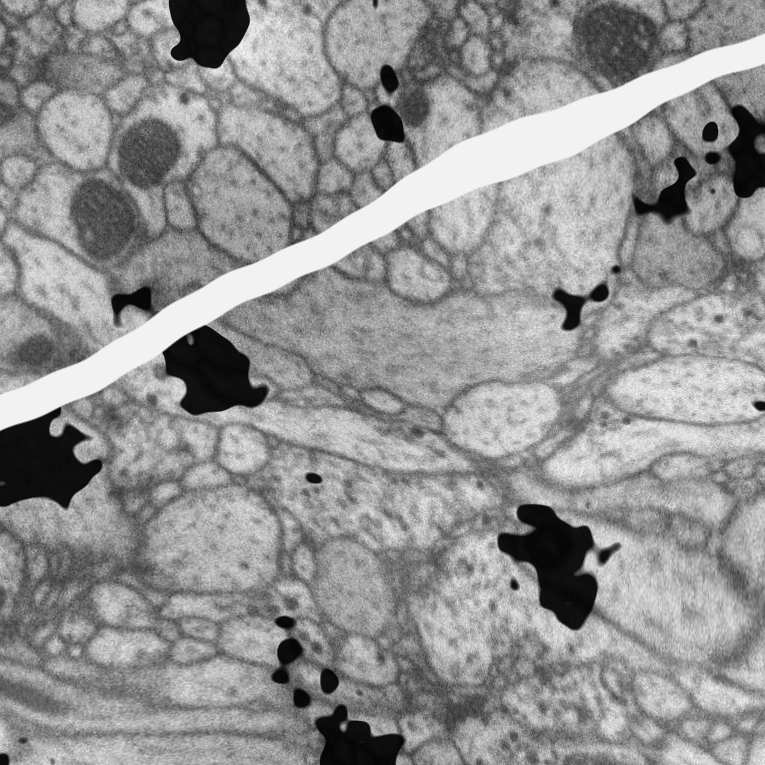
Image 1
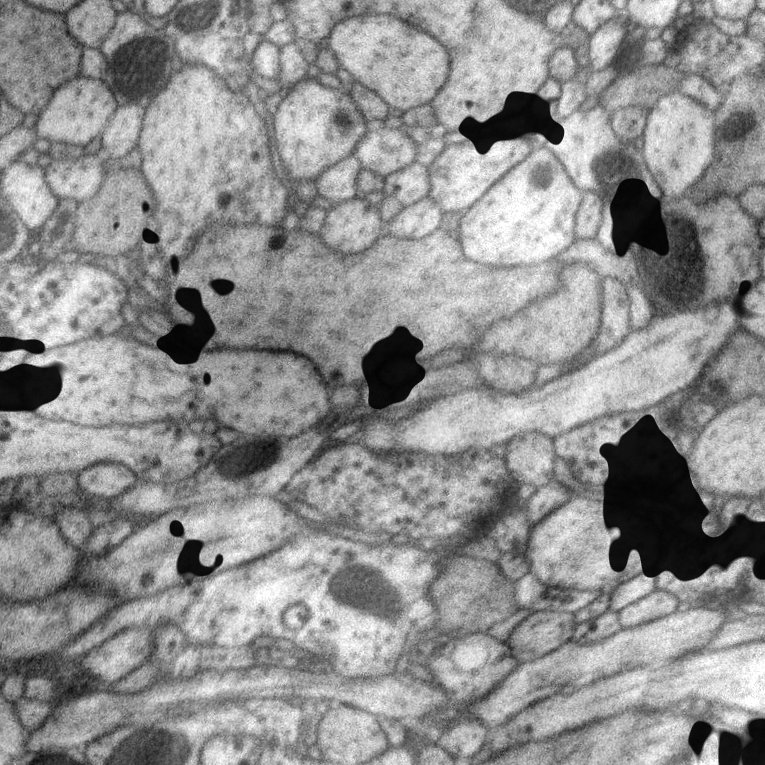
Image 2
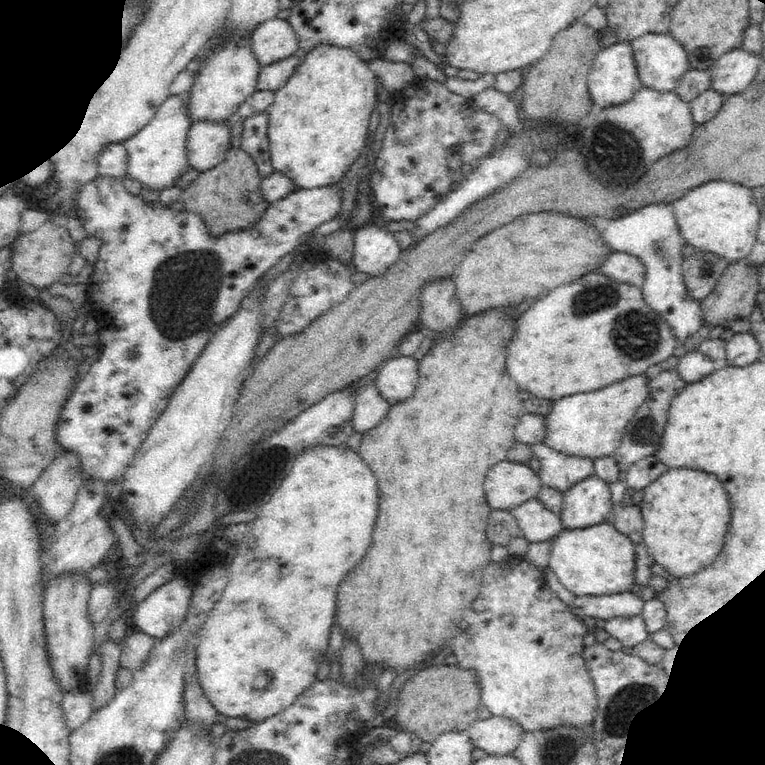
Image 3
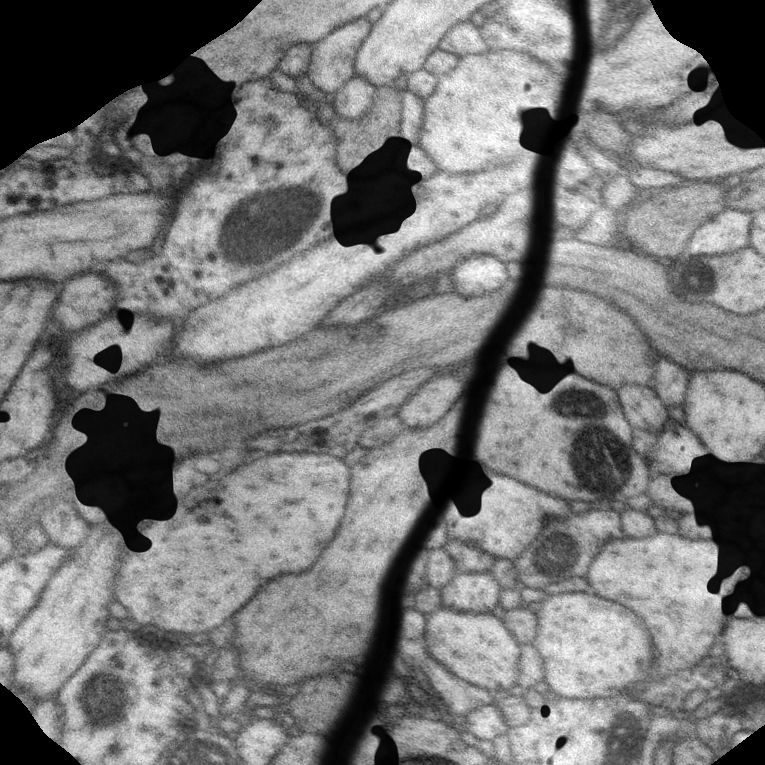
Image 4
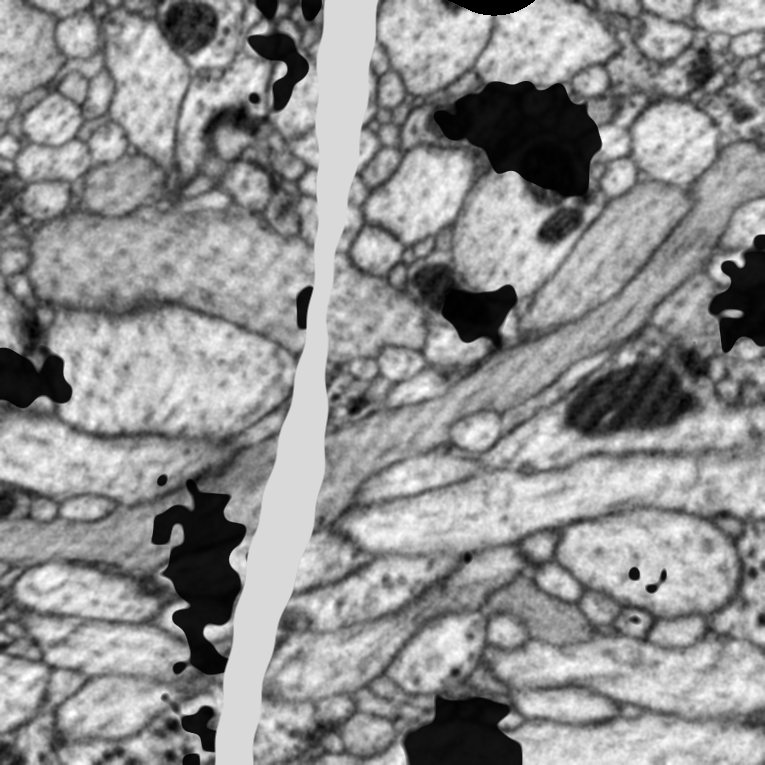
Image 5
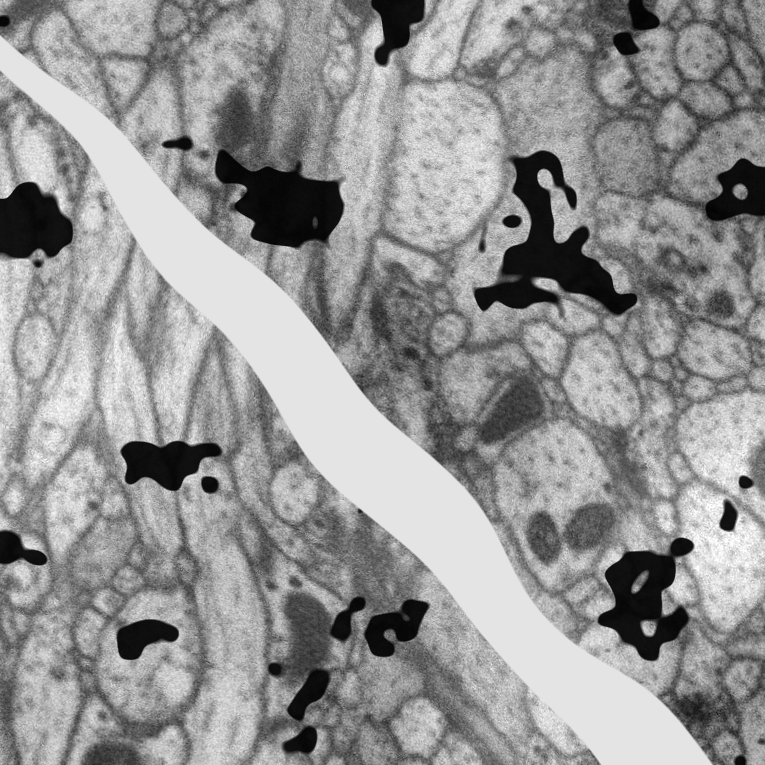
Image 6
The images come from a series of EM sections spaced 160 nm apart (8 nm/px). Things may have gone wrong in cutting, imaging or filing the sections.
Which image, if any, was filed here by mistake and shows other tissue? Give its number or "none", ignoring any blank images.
none

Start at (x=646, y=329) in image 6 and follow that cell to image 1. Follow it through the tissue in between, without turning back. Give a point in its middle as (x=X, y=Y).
(x=362, y=143)

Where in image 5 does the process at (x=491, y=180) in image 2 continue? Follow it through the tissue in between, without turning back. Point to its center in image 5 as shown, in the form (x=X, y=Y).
(x=426, y=192)

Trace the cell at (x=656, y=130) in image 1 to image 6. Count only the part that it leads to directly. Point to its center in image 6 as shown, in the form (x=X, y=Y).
(x=673, y=129)

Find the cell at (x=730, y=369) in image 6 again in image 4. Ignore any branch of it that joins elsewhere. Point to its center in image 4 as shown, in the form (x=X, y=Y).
(x=477, y=645)

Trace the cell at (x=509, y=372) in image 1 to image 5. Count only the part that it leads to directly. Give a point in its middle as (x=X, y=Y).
(x=236, y=267)

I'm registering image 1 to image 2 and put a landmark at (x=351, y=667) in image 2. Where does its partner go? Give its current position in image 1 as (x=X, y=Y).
(x=436, y=687)

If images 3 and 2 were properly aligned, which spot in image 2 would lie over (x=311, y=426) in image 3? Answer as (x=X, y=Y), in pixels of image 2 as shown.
(x=320, y=429)

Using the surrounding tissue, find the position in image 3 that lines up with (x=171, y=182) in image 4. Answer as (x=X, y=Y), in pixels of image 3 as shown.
(x=87, y=299)

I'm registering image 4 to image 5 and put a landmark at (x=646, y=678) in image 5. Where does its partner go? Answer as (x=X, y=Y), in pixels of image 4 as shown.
(x=412, y=19)

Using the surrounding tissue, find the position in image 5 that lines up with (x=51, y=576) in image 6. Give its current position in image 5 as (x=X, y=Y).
(x=612, y=684)

